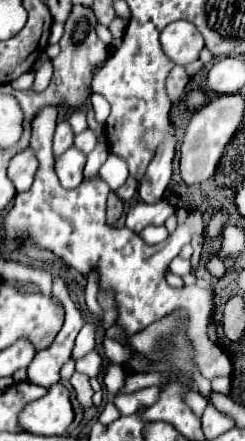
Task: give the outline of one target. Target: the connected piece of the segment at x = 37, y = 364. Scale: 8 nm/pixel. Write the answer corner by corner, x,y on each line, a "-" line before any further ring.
63,278
53,280
52,292
65,306
65,324
63,324
61,332
57,334
57,338
53,340
53,344
45,350
39,350
27,368
27,380
35,382
43,388
51,388
53,384
57,384
61,380
59,370
67,360
71,360
73,342
83,326
81,312
75,308
73,300
69,298
67,288
63,286

